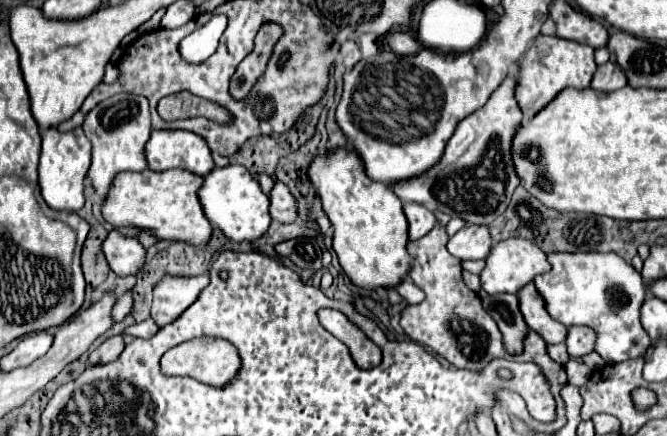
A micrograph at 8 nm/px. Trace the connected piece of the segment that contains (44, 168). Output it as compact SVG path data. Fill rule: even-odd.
M55 127L41 131L41 157L39 157L39 187L45 203L51 209L59 211L79 211L85 203L83 197L83 179L91 165L91 143L85 137L81 127L75 127L67 133L57 131Z

